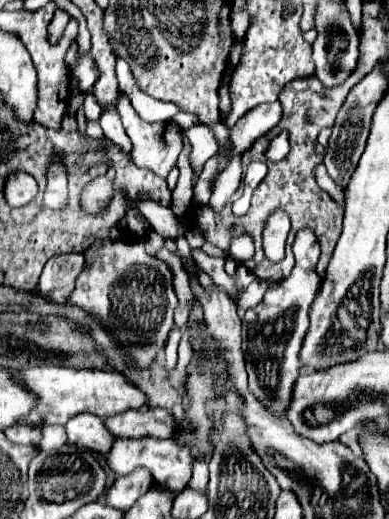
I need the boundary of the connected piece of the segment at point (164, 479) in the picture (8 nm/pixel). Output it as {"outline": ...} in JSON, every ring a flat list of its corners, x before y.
{"outline":[[142,437,142,441,126,441,126,439,116,439,112,449,110,449,110,459,108,465,118,473,118,475,126,475,130,473,134,467,146,467,150,469,150,473,154,475,154,481,164,485,166,489,172,489,174,493,178,493,180,489,186,487,186,483,192,477,192,457,190,457,190,449,186,449,184,445,178,445,178,441,174,439,160,439,160,437]]}

